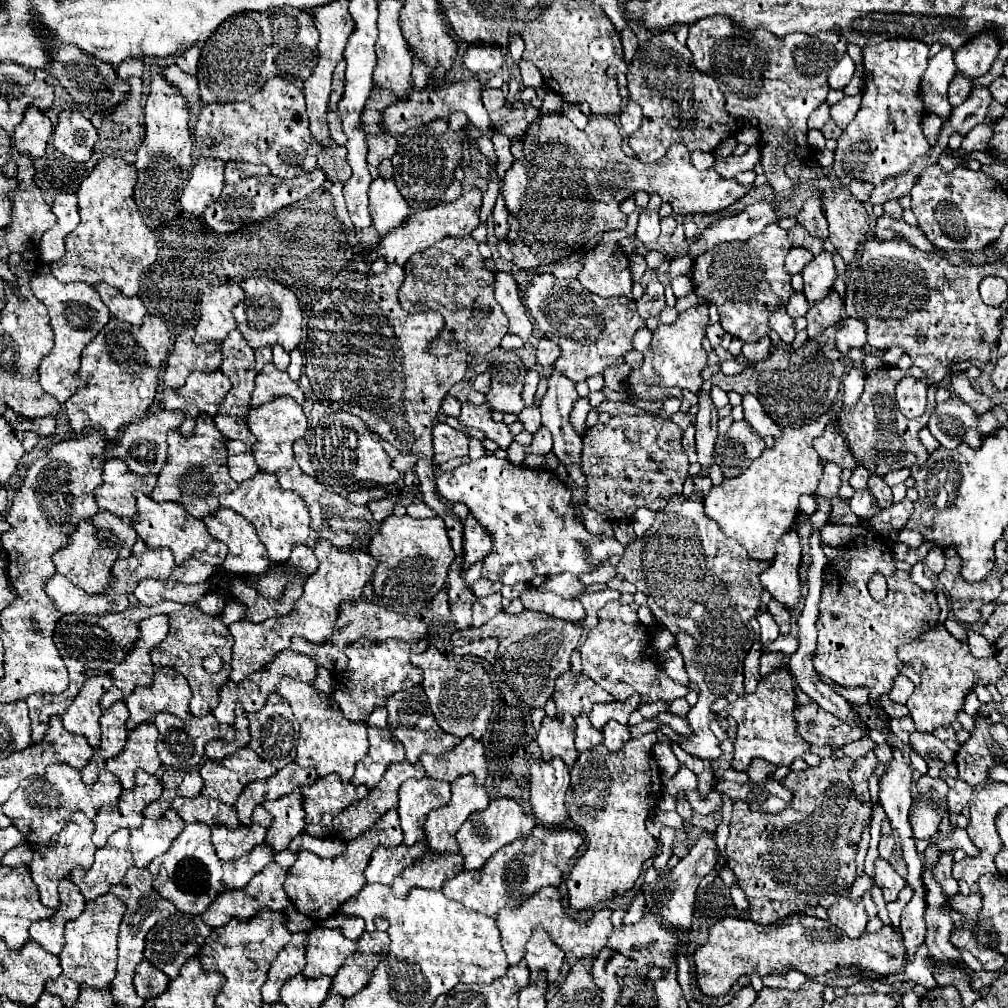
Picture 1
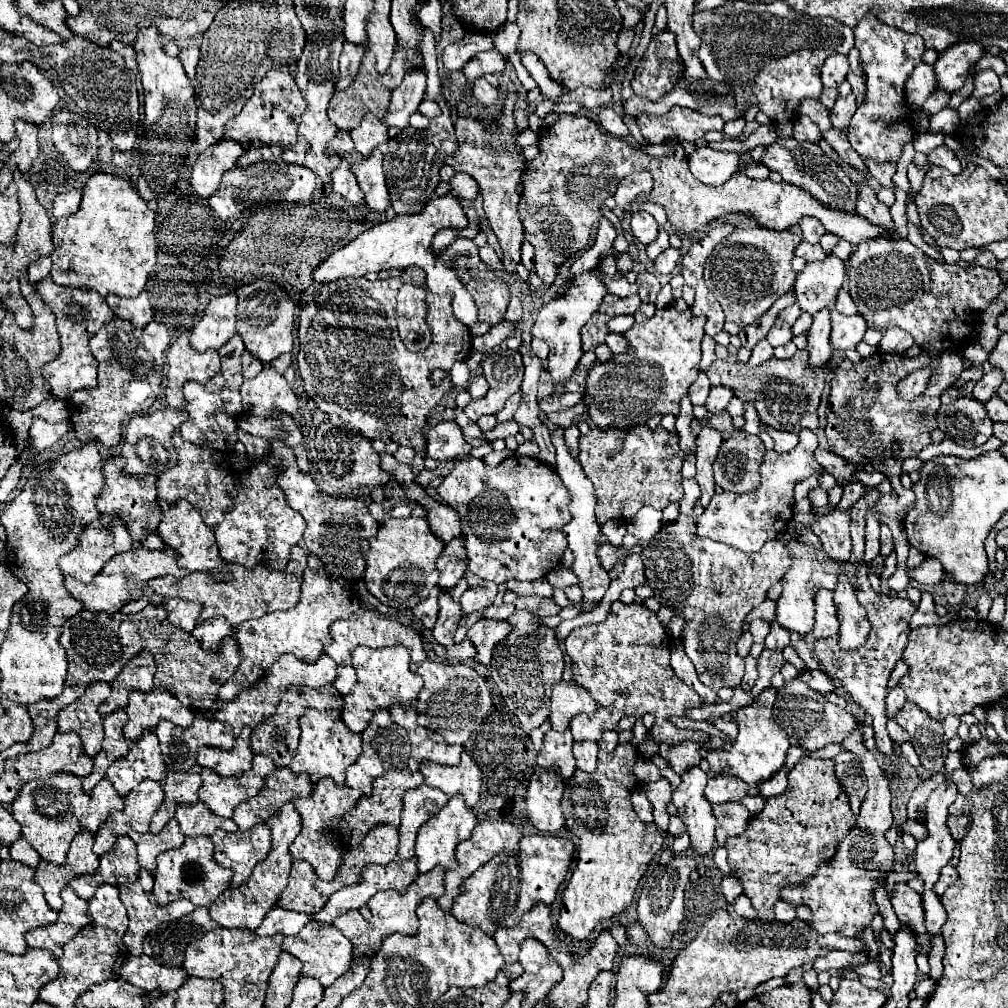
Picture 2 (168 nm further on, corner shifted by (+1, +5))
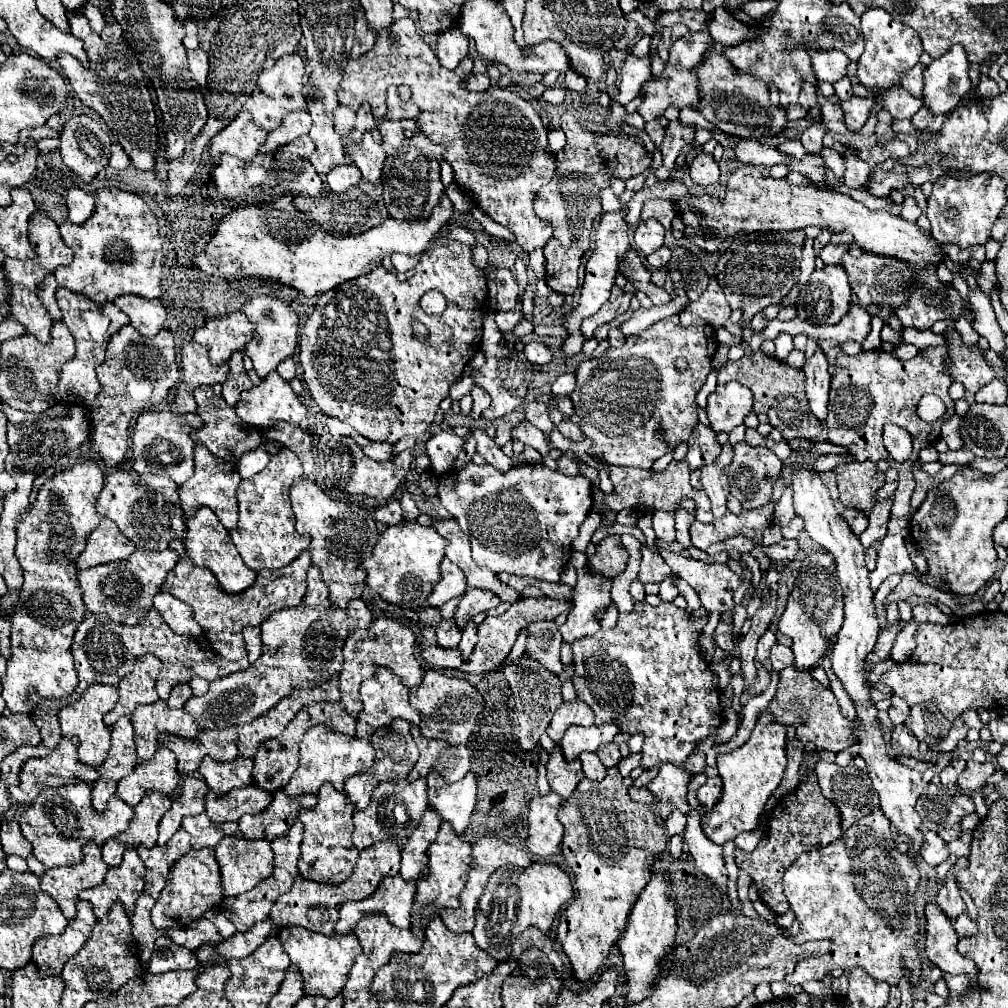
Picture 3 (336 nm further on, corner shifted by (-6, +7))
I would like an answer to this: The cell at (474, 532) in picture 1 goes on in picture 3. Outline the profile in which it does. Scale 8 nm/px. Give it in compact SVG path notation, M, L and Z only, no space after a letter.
M444 557L440 571L442 571L442 579L434 585L434 589L432 589L432 593L426 601L426 605L430 605L430 607L440 607L448 599L462 597L464 591L466 591L464 573L454 563L450 563L450 559Z

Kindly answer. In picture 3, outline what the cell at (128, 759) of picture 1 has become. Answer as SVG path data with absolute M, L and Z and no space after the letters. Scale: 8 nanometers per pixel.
M160 745L160 753L152 757L148 765L136 765L134 773L118 781L118 791L116 795L130 807L138 805L144 793L148 791L160 791L166 795L172 795L178 789L178 769L176 769L176 757L168 753Z

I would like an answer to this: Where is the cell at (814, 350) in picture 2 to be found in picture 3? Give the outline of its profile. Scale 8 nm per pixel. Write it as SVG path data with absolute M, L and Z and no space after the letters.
M818 349L804 365L804 375L806 375L806 397L808 405L818 421L826 421L826 405L828 405L828 391L830 391L830 373L828 373L828 363L826 355L822 349Z

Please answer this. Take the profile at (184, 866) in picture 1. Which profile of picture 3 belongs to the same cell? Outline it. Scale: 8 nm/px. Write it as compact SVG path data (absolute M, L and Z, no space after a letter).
M192 849L172 867L168 885L164 887L164 893L160 893L160 899L152 909L152 925L156 929L170 929L170 927L182 929L220 903L222 903L222 885L214 849L200 849L200 851Z

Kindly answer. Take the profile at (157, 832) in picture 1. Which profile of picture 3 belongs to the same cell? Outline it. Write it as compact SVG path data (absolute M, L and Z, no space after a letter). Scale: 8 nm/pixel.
M180 829L168 841L168 845L162 845L162 847L156 845L154 849L144 849L144 845L140 845L136 851L146 865L144 893L158 899L160 891L166 885L166 879L168 879L168 873L170 873L174 861L178 861L182 855L186 855L190 851L190 837L188 837L188 833L184 833L184 829Z

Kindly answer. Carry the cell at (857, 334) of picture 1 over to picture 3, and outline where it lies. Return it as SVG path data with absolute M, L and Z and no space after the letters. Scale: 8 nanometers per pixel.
M852 303L850 311L844 315L840 325L808 325L808 337L812 339L830 339L830 341L858 341L862 343L866 335L870 333L870 321L872 313L856 303Z

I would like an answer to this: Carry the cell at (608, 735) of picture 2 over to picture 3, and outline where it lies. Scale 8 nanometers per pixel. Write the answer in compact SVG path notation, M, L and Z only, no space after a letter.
M608 743L608 745L602 745L600 749L598 749L598 759L600 759L600 763L604 765L604 767L616 767L618 763L620 763L620 751L618 751L618 743Z

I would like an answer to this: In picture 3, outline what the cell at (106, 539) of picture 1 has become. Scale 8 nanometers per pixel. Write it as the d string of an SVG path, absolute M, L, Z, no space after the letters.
M102 519L100 525L88 537L86 549L76 559L76 567L78 569L88 569L88 567L110 563L110 561L120 561L120 559L132 555L134 549L136 547L132 545L132 541L128 541L116 529L114 521Z

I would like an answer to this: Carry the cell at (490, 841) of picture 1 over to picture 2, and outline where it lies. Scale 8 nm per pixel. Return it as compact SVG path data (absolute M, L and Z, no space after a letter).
M495 819L479 821L479 823L477 823L477 827L473 829L473 833L471 833L469 841L461 841L461 843L457 845L457 849L455 849L455 857L457 857L459 867L457 867L457 869L447 871L447 875L445 875L445 891L447 891L447 893L445 893L445 895L441 895L441 897L439 897L439 901L437 901L437 903L441 905L441 909L451 911L449 903L453 901L453 895L457 895L457 891L461 889L463 879L465 879L465 877L469 877L473 871L477 871L481 865L485 865L485 863L487 863L493 855L497 855L499 851L503 851L503 849L515 849L521 837L523 837L521 827L515 827L515 825L513 825L513 823L509 823L509 821L495 821Z

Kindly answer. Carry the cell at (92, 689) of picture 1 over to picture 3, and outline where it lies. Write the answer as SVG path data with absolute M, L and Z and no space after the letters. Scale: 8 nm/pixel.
M92 685L88 687L80 699L76 699L74 703L68 703L60 709L58 717L60 717L60 725L62 725L62 735L64 737L78 737L80 739L80 747L78 747L78 759L84 765L90 767L100 767L106 759L106 753L110 749L110 729L104 725L104 715L110 713L114 709L118 701L118 689L116 687L108 687L108 685Z

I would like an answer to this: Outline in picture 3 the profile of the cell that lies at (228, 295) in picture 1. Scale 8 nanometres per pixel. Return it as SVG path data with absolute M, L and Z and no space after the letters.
M230 313L226 317L208 321L194 333L192 339L210 349L208 355L212 365L222 365L232 357L232 353L242 351L252 335L254 325L244 313Z

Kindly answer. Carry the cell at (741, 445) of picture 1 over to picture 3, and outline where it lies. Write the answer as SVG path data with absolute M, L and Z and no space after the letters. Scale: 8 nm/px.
M748 443L734 445L734 459L730 465L730 493L742 503L744 511L764 507L772 501L772 485L780 479L784 463L766 447L752 447Z

